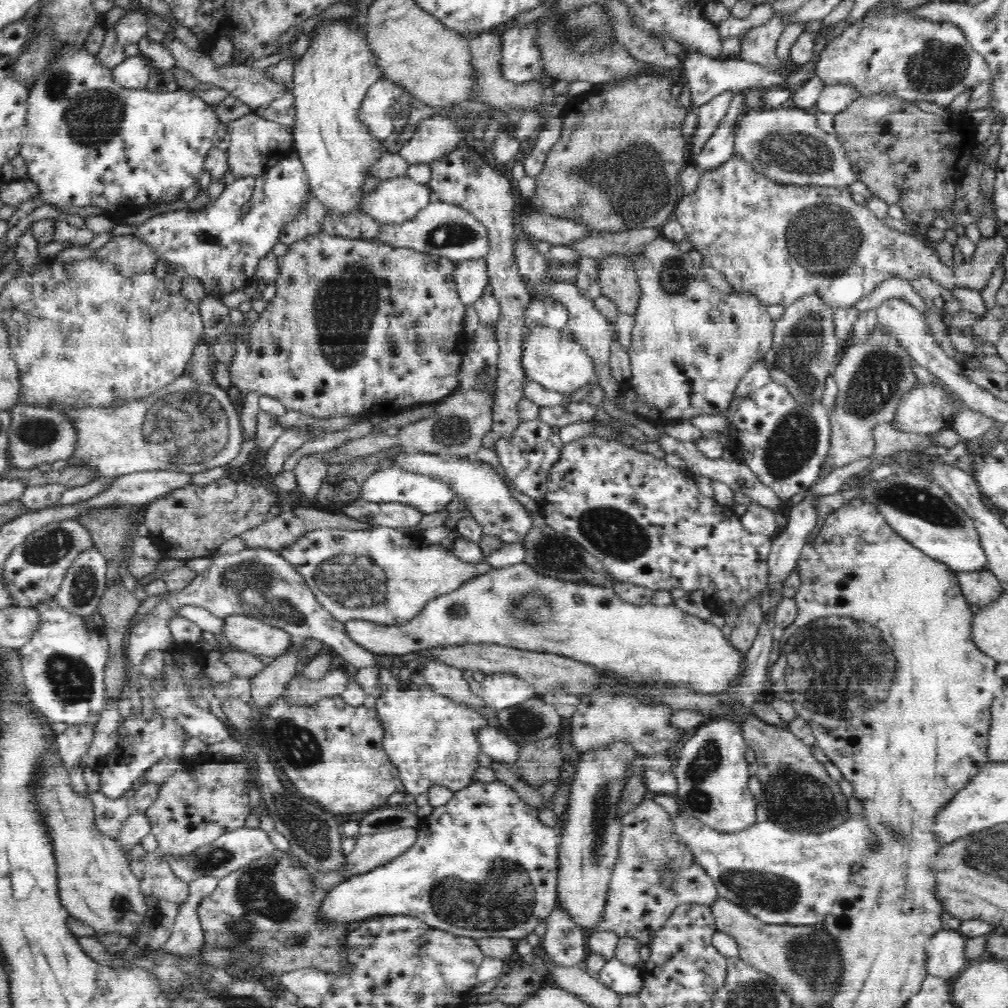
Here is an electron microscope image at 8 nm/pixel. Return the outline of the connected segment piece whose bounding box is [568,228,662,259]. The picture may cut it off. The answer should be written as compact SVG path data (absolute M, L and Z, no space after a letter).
M628 230L622 234L602 234L589 235L588 238L572 242L570 247L574 247L580 256L592 258L604 258L610 253L618 253L628 256L634 253L640 254L645 244L652 242L655 238L662 235L658 230Z

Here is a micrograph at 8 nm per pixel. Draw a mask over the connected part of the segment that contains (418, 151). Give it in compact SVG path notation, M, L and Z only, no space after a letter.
M438 114L422 120L398 153L408 166L418 163L431 166L434 161L449 155L462 141L465 141L464 136L456 126Z

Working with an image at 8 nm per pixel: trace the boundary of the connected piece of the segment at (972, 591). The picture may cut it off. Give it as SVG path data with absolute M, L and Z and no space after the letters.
M990 571L955 572L955 575L959 577L960 589L970 605L988 606L1005 593L1001 582Z

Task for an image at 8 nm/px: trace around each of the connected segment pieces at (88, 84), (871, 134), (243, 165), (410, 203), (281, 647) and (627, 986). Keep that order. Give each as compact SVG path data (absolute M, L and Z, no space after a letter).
M68 44L62 54L52 60L48 64L48 68L38 74L36 82L29 88L29 96L27 99L27 118L26 133L19 154L22 155L28 167L28 177L26 180L32 181L38 185L40 192L36 193L36 197L41 198L44 202L55 204L55 206L99 206L105 208L106 214L114 216L116 204L120 210L130 210L130 208L138 208L138 206L146 206L150 202L174 202L176 196L186 190L188 186L196 184L196 178L202 172L204 159L208 150L213 147L213 138L221 125L219 117L216 115L213 106L206 104L198 94L194 91L186 89L177 89L175 92L156 92L152 88L142 90L128 90L120 87L113 78L113 73L108 68L100 65L97 56L88 54L83 48L83 44Z
M880 94L866 97L862 99L859 96L844 112L834 116L837 139L845 148L856 177L872 195L888 205L897 204L904 211L904 221L925 229L932 220L942 217L946 208L952 209L957 187L973 159L973 150L978 146L976 125L971 122L969 112L954 114L950 108L946 108L942 116L937 116L926 114L915 104L902 103L895 96Z
M256 112L226 124L225 130L228 131L230 139L227 161L236 180L249 176L252 178L261 176L271 170L272 166L278 164L280 160L295 154L292 147L293 129L275 121L266 120L258 116Z
M407 175L384 180L365 196L359 210L382 225L398 224L414 219L431 201L431 189L414 182Z
M244 615L226 616L223 638L240 651L253 656L276 658L289 652L292 637L286 629Z
M614 958L607 961L599 972L600 982L618 995L636 994L642 990L644 981L638 968L628 966Z

